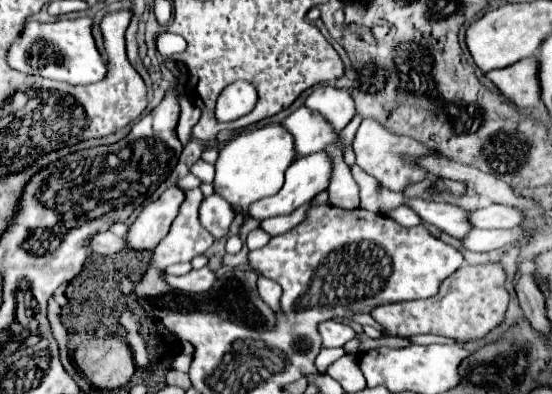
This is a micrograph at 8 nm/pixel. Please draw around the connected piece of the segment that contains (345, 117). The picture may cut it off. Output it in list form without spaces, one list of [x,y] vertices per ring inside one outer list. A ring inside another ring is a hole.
[[[319,86],[305,102],[307,108],[325,114],[335,130],[343,130],[355,116],[355,102],[347,90],[335,86]]]

